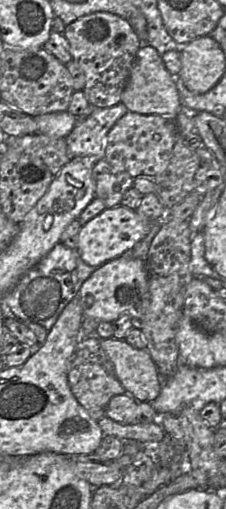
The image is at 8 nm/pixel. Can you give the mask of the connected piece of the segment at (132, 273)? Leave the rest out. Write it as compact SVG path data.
M122 255L102 264L85 280L78 295L83 318L110 323L121 316L129 316L134 321L140 320L147 312L150 299L145 260Z

